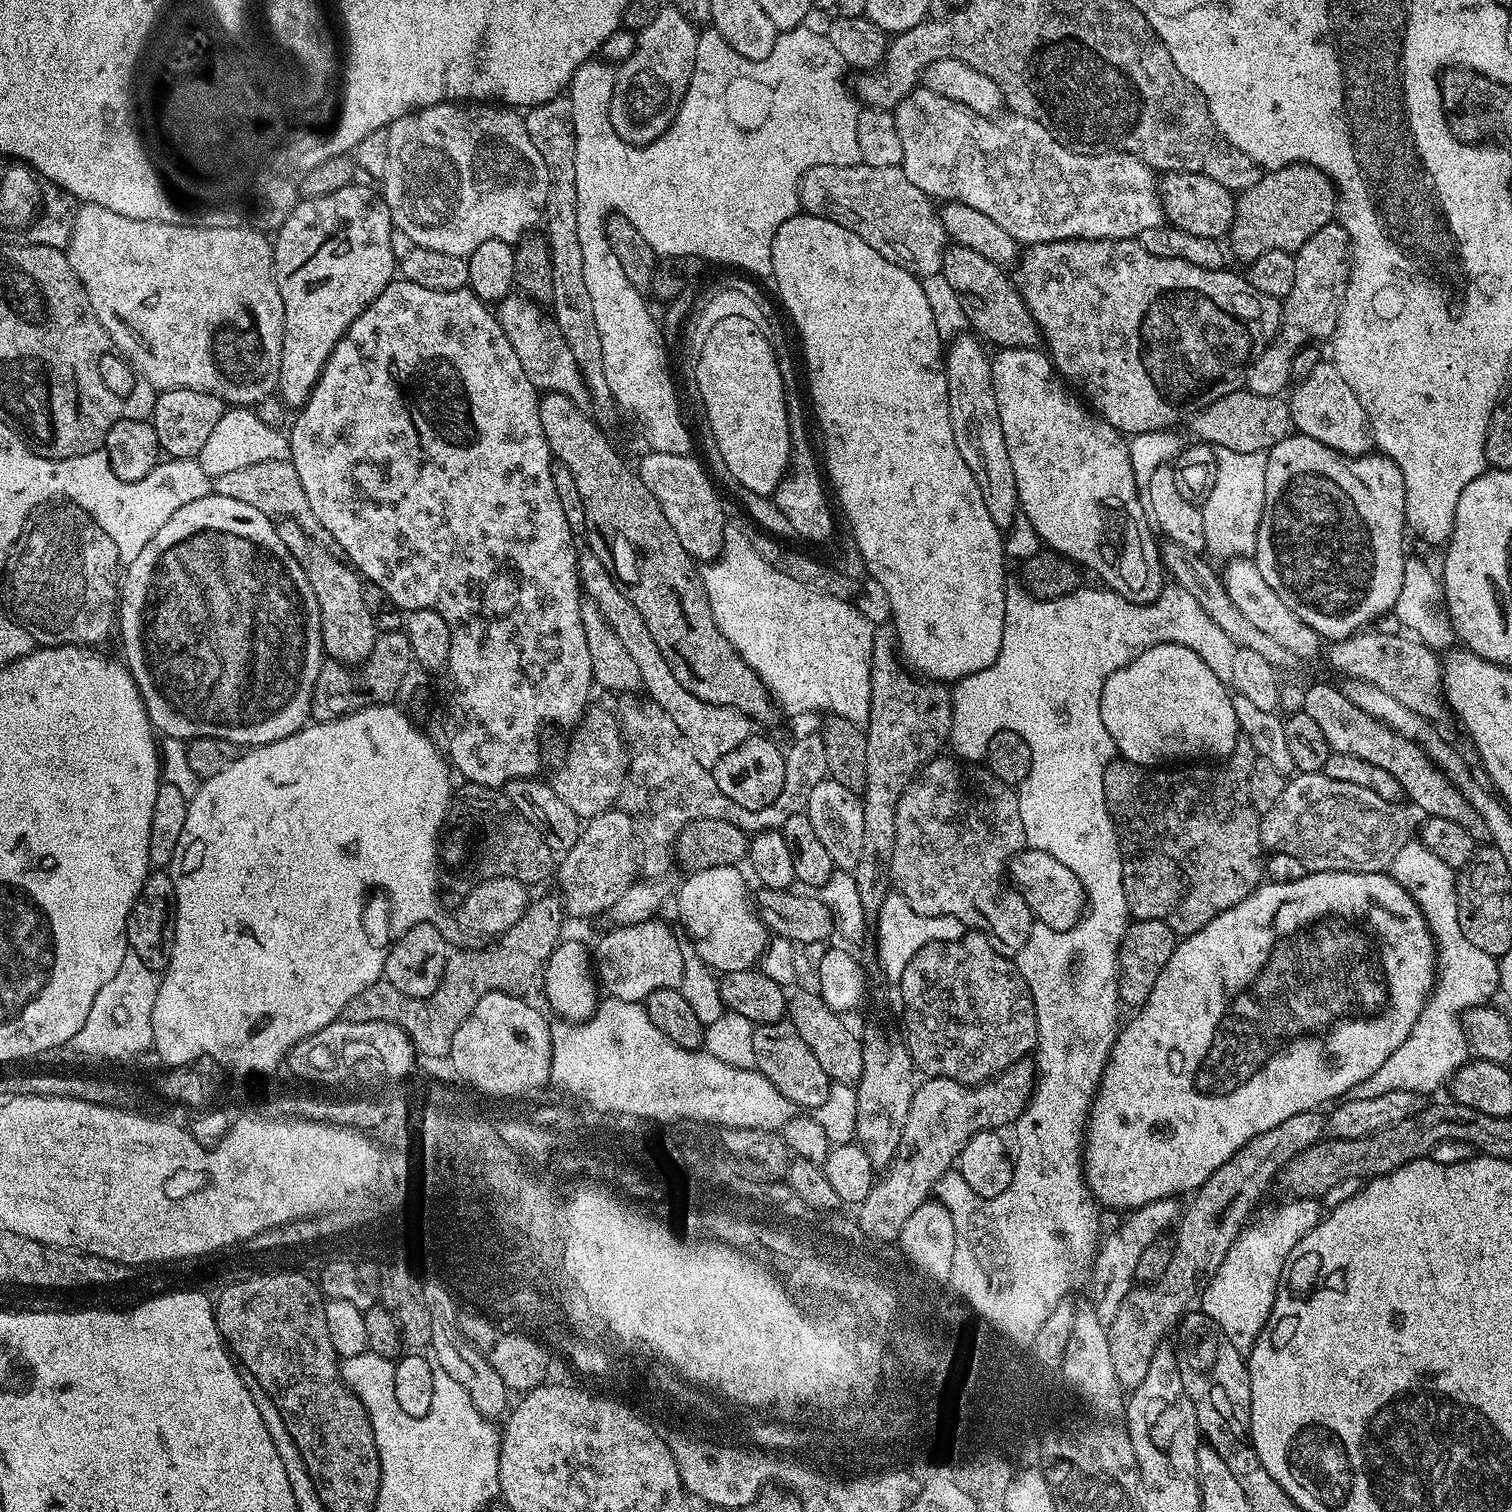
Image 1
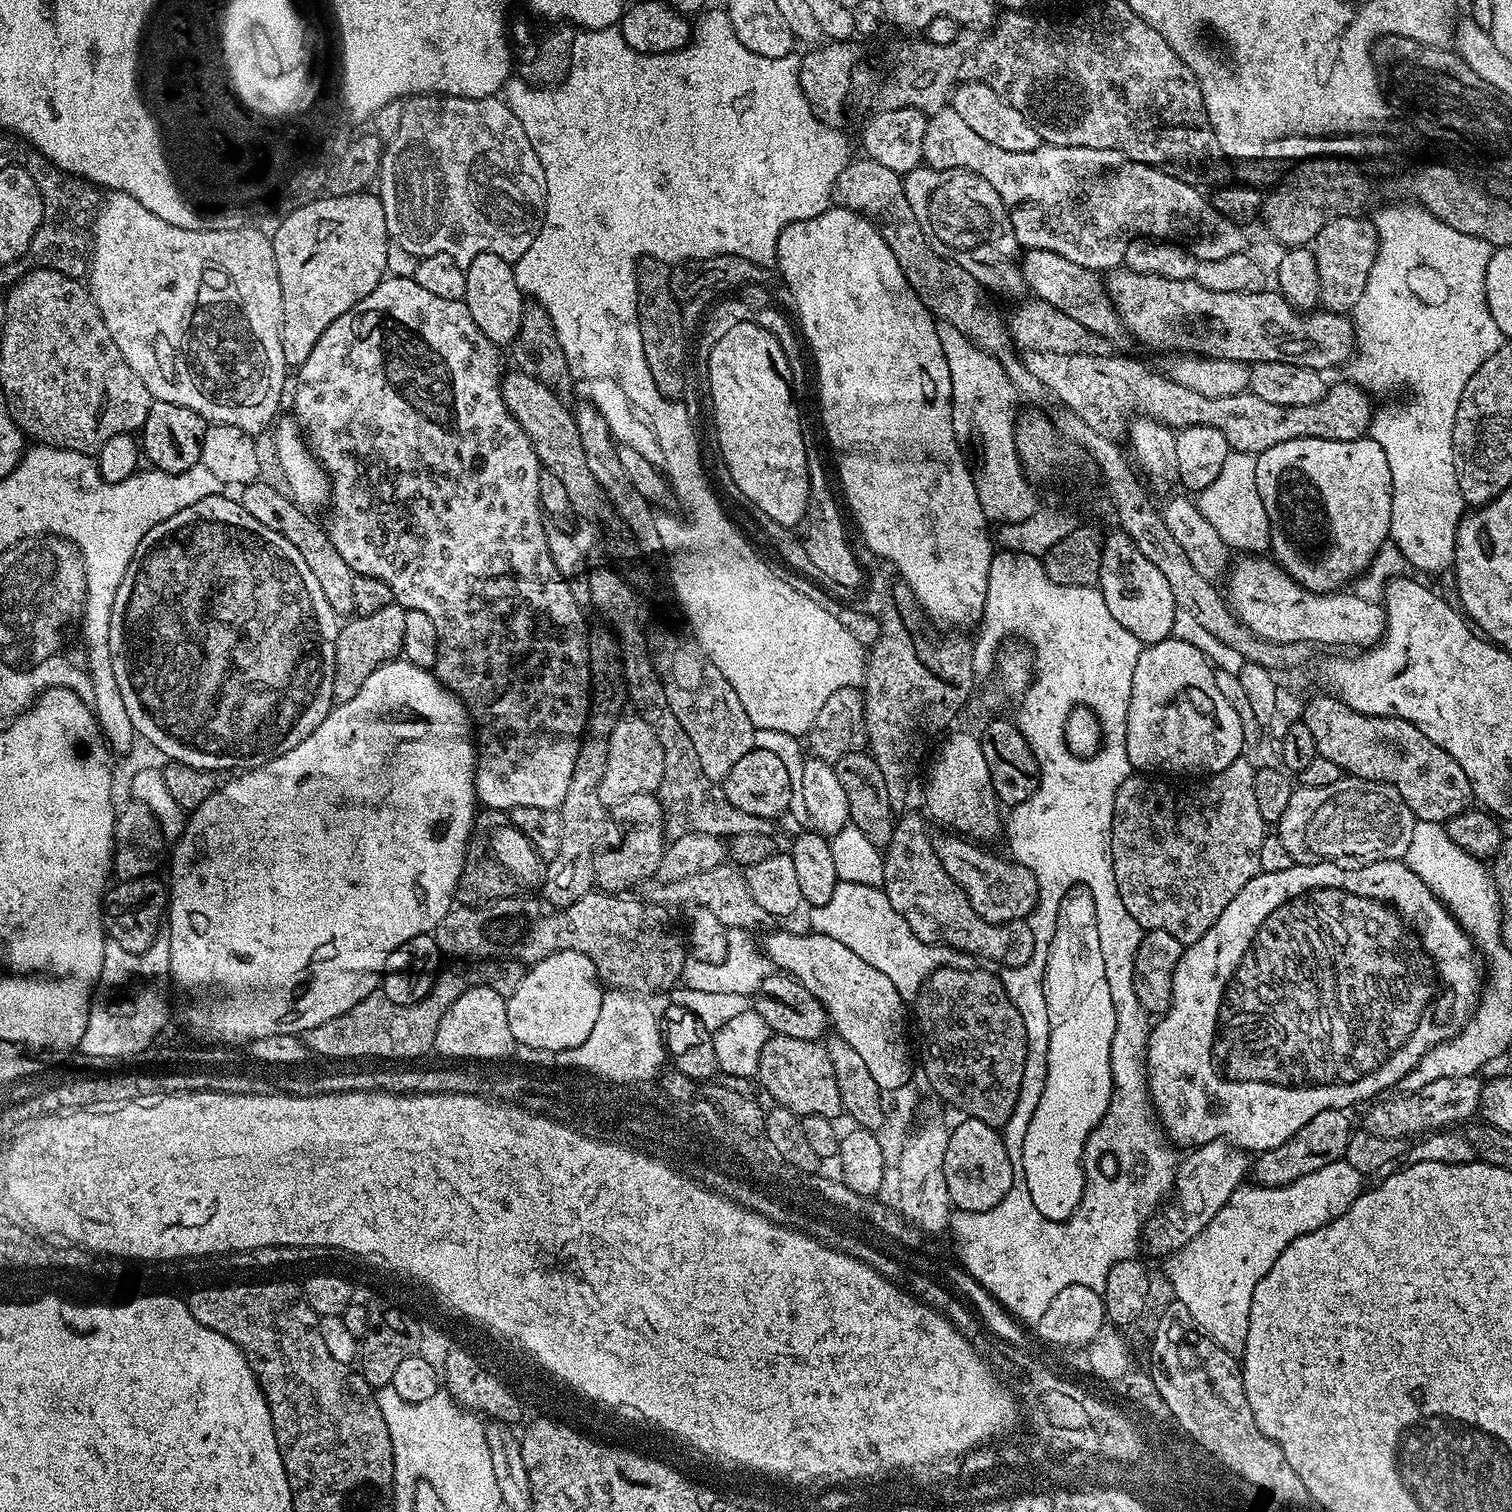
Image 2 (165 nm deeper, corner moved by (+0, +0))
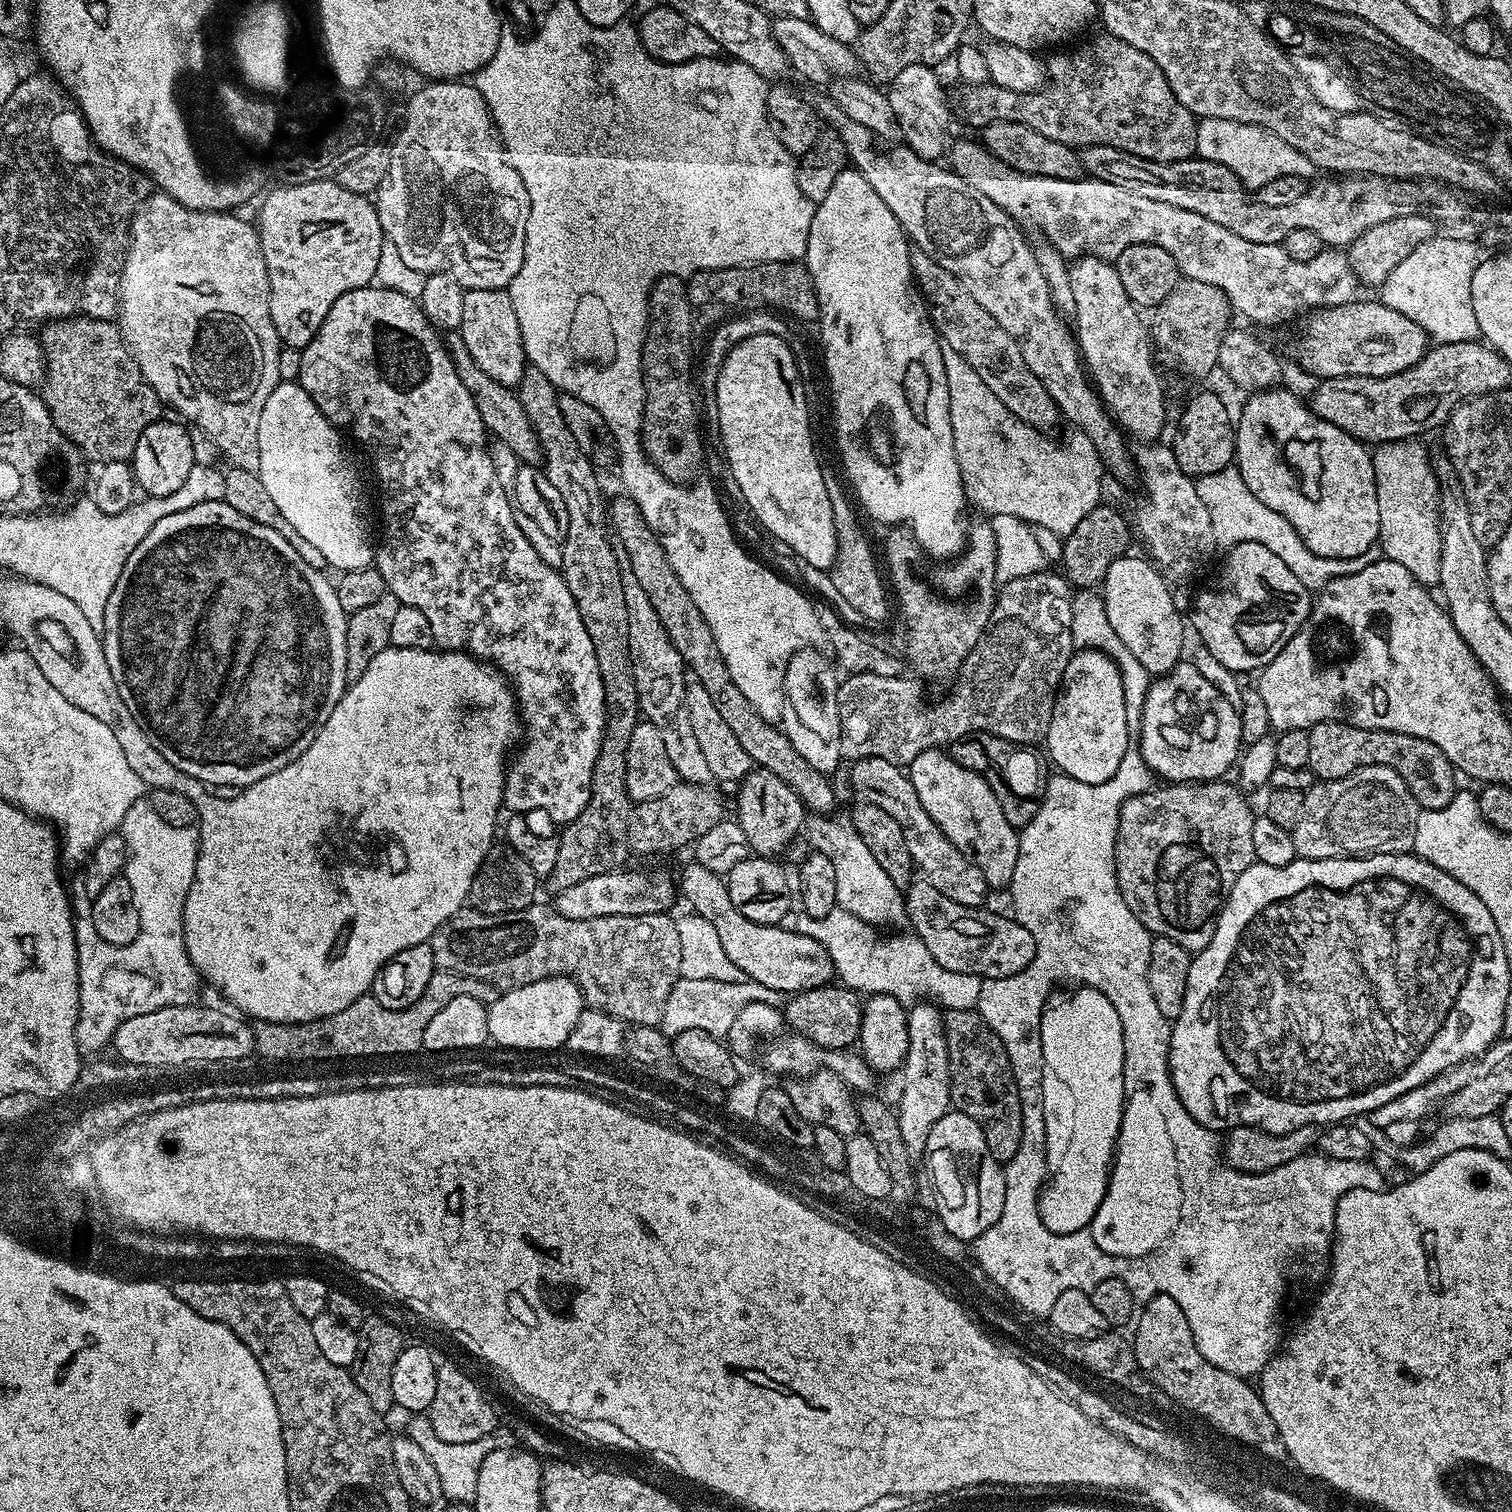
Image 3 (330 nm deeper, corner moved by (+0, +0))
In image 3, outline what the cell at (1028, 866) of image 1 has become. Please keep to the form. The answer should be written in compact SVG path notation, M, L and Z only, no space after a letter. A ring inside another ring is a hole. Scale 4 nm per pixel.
M882 758L858 760L852 767L852 788L857 792L859 799L865 804L878 806L878 810L886 810L898 826L902 826L904 845L910 850L912 863L918 869L919 875L934 886L934 890L942 890L946 898L958 902L967 908L981 907L985 902L984 892L986 885L982 870L967 860L958 849L946 838L946 834L939 829L934 819L930 818L918 795L911 785L909 773L901 765L892 764Z

